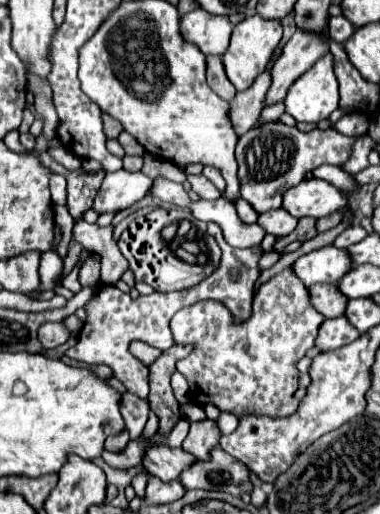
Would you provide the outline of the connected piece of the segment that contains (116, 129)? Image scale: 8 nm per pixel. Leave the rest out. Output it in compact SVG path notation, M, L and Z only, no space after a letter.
M102 113L103 130L108 139L118 138L121 133L122 126L119 121L113 119L109 115Z

